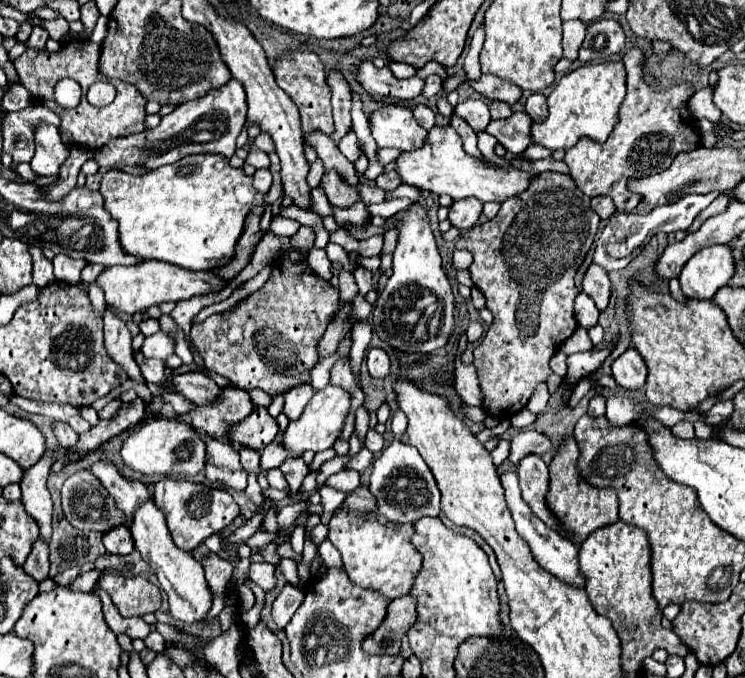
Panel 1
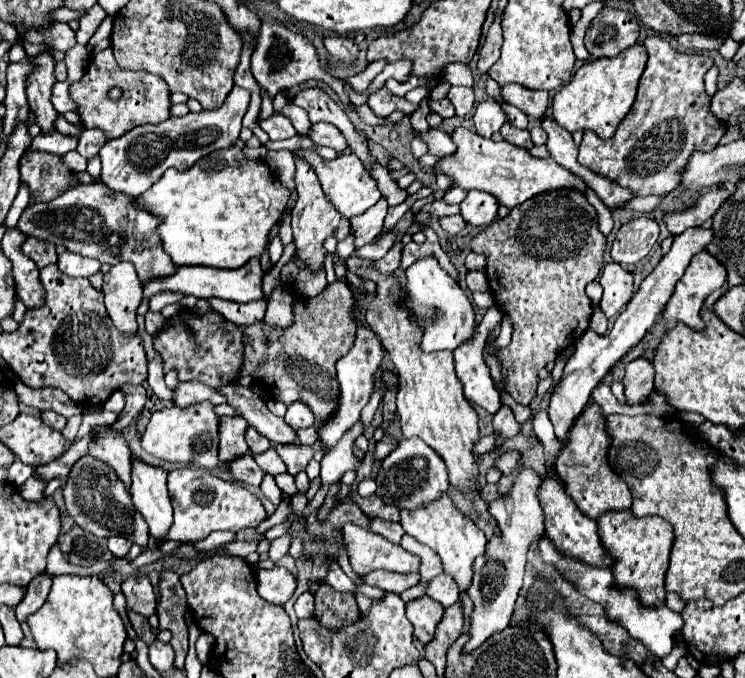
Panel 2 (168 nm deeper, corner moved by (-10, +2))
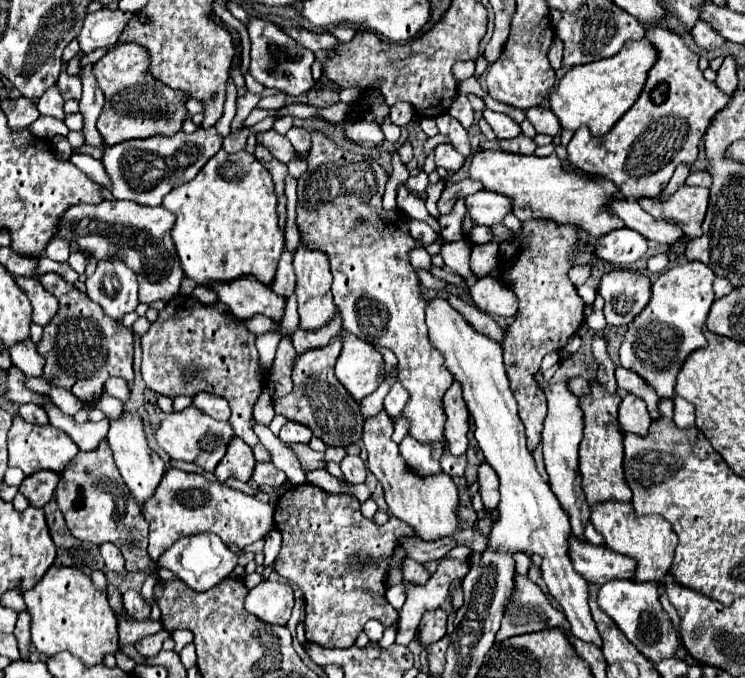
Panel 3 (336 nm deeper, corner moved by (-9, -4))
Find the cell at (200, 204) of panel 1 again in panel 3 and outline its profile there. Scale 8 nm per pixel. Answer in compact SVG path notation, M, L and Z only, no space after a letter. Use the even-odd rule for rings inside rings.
M219 150L191 182L173 188L165 196L163 206L177 216L173 228L173 242L185 276L193 278L197 284L231 282L241 276L255 276L265 286L273 282L277 262L285 246L285 238L283 238L283 230L279 228L277 194L275 194L273 178L263 168L263 164L255 160L253 154L247 152L227 154Z

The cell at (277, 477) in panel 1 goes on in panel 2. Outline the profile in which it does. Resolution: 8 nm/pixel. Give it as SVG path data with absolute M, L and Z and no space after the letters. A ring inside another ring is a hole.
M290 500L280 502L276 512L266 520L261 522L257 527L257 532L259 535L264 533L264 531L272 528L273 526L284 522L290 513Z

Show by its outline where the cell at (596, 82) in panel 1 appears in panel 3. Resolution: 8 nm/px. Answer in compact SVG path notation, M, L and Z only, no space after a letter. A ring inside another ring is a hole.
M647 38L639 42L625 42L625 46L613 58L581 64L567 70L555 86L555 92L549 96L551 110L567 130L575 132L579 126L589 126L595 136L607 134L613 124L635 104L655 62L657 48L649 44Z

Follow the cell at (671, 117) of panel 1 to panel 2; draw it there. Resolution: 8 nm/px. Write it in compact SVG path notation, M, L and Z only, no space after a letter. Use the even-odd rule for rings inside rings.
M648 36L644 40L644 48L648 54L648 64L640 78L638 96L636 96L636 102L634 102L630 114L622 120L622 126L616 130L614 138L610 138L610 140L602 140L594 132L586 130L582 144L580 144L578 162L582 166L590 168L592 172L598 172L600 176L610 178L612 182L620 184L622 188L630 188L630 192L634 192L634 196L650 196L650 194L662 196L662 194L672 192L680 184L678 170L686 166L690 154L694 150L716 148L720 138L724 136L726 128L712 114L710 96L704 90L704 76L714 64L712 58L700 56L700 54L678 54L660 36Z

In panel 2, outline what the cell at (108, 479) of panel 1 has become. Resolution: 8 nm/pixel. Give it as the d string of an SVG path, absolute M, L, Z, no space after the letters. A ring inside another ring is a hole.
M98 426L94 430L98 432L98 436L90 444L90 456L110 464L110 468L114 468L114 472L124 482L124 486L130 488L130 484L132 484L132 458L130 458L130 448L128 448L126 440L122 438L122 434L106 430L106 426Z

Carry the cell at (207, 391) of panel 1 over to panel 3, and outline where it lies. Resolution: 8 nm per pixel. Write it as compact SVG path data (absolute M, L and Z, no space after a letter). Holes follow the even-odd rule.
M293 444L291 450L295 450L295 454L299 456L299 462L301 462L301 466L303 466L305 472L319 470L319 468L327 466L325 456L321 452L313 452L307 444Z

